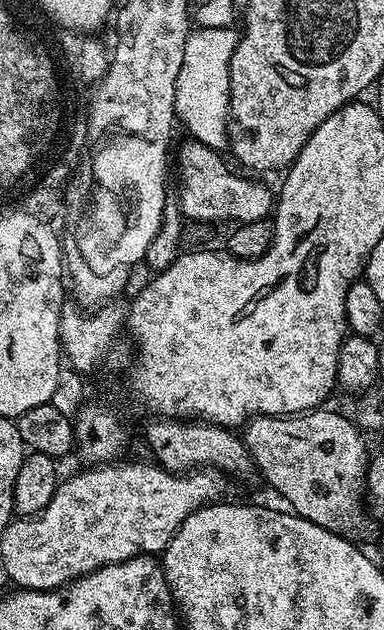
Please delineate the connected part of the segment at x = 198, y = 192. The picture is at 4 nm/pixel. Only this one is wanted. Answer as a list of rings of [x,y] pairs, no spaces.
[[[193,140],[178,150],[178,199],[176,205],[183,217],[194,222],[230,222],[238,224],[270,218],[276,205],[275,191],[270,191],[262,183],[241,173],[233,174],[226,167],[223,155]]]

